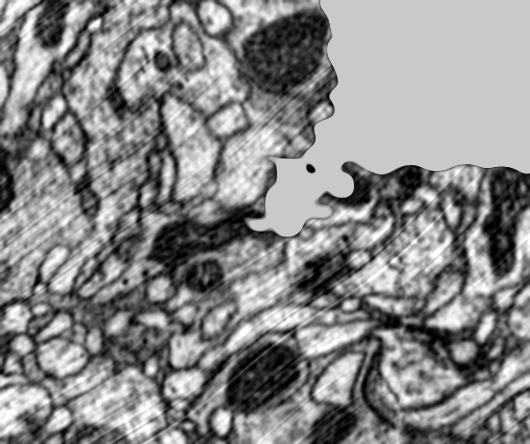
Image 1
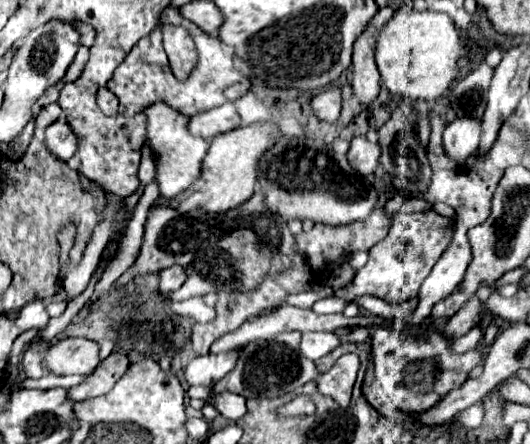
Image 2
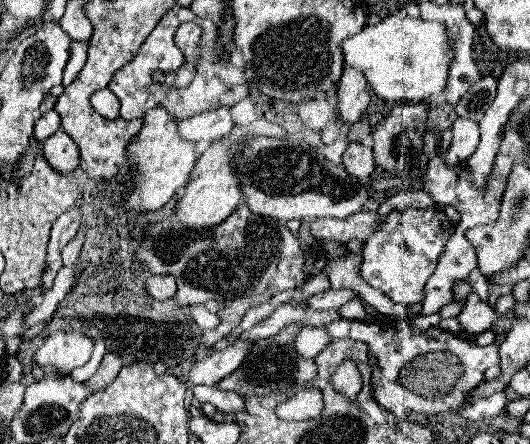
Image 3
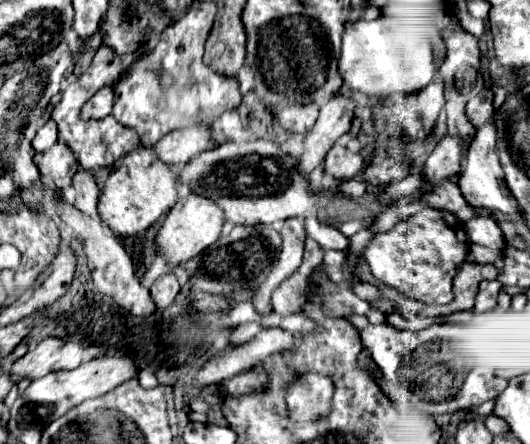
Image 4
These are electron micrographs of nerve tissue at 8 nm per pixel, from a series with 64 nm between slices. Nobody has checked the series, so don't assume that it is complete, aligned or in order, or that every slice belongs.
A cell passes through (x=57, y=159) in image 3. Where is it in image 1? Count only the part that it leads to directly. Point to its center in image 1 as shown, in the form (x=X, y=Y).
(x=68, y=140)

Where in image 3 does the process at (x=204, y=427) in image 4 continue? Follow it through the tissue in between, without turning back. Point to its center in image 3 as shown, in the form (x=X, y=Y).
(x=217, y=437)

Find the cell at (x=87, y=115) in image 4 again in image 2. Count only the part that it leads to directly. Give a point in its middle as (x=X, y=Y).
(x=109, y=103)

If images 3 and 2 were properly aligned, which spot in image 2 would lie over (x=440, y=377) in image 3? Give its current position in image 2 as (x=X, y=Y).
(x=428, y=378)

